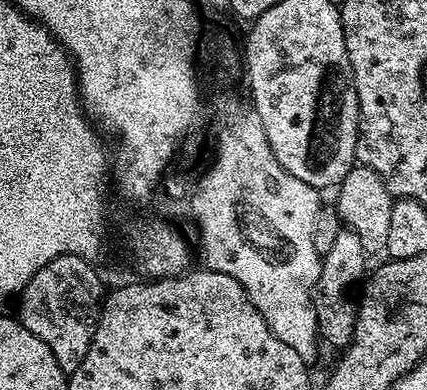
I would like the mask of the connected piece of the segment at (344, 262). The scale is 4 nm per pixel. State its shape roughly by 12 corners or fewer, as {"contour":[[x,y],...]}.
{"contour":[[337,233],[313,292],[319,339],[346,348],[368,270],[361,237]]}

